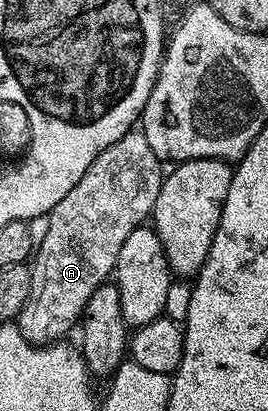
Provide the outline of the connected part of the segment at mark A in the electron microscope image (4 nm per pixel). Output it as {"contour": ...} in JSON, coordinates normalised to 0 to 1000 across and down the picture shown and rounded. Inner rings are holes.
{"contour":[[[489,316],[384,365],[358,394],[343,394],[343,404],[313,414],[313,433],[299,433],[299,443],[284,443],[284,453],[269,453],[269,462],[254,462],[239,482],[224,482],[216,499],[187,513],[187,557],[179,569],[164,569],[164,589],[134,596],[134,620],[108,645],[119,706],[60,781],[112,837],[213,837],[235,822],[257,820],[246,815],[272,798],[280,805],[328,725],[343,725],[366,698],[429,669],[437,630],[478,569],[534,552],[563,533],[608,426],[608,392],[582,375],[567,375],[552,336],[537,336],[526,316]]]}

